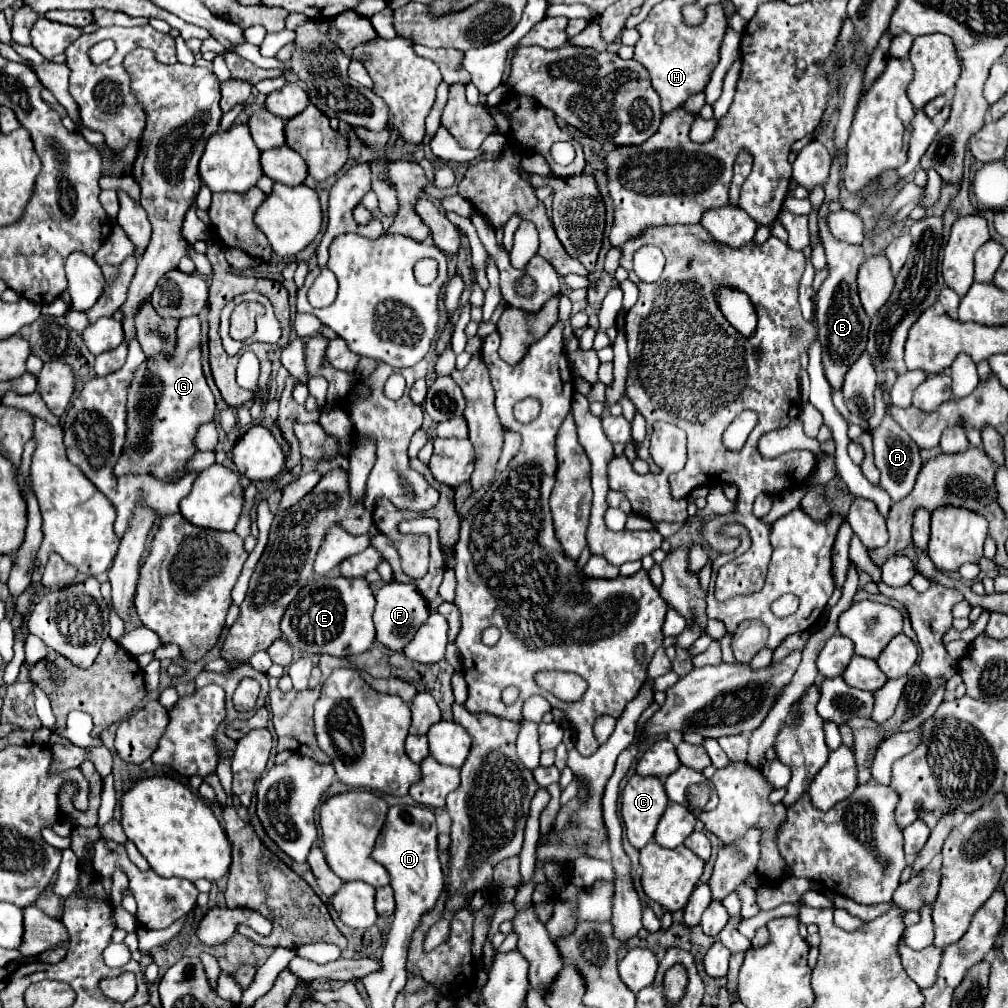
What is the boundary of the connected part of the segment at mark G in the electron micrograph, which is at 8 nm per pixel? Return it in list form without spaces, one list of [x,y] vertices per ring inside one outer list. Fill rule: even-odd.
[[[198,316],[180,320],[172,356],[158,354],[156,358],[146,358],[146,362],[134,370],[126,410],[126,444],[114,466],[114,474],[140,474],[154,476],[162,482],[178,482],[184,476],[186,462],[196,454],[194,436],[198,428],[216,416],[216,402],[200,366]],[[156,378],[160,378],[160,382],[154,382]]]

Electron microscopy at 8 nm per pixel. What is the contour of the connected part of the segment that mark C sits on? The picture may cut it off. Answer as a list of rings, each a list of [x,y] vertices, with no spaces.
[[[634,774],[628,780],[626,788],[622,790],[622,820],[628,830],[626,836],[636,850],[642,850],[654,838],[656,824],[662,818],[666,808],[668,808],[668,796],[666,796],[666,790],[664,790],[664,784],[660,778],[656,778],[656,776],[642,778],[642,776]]]

